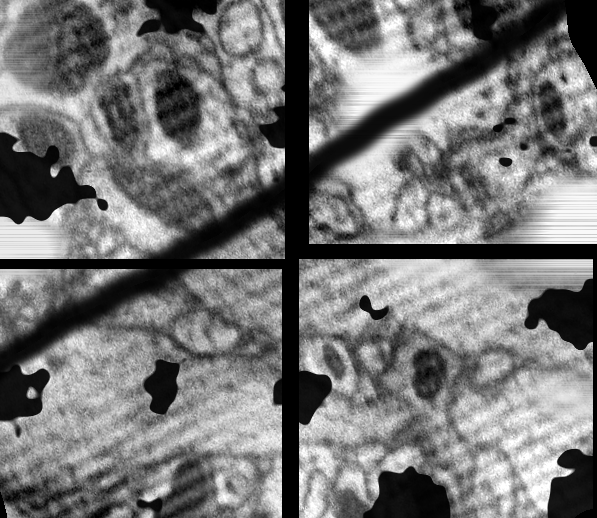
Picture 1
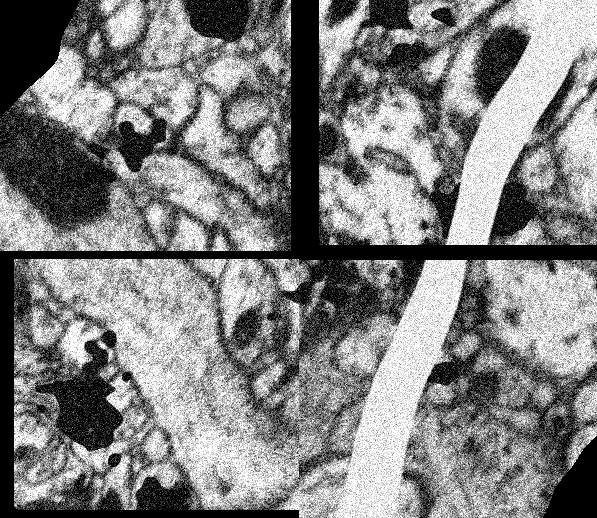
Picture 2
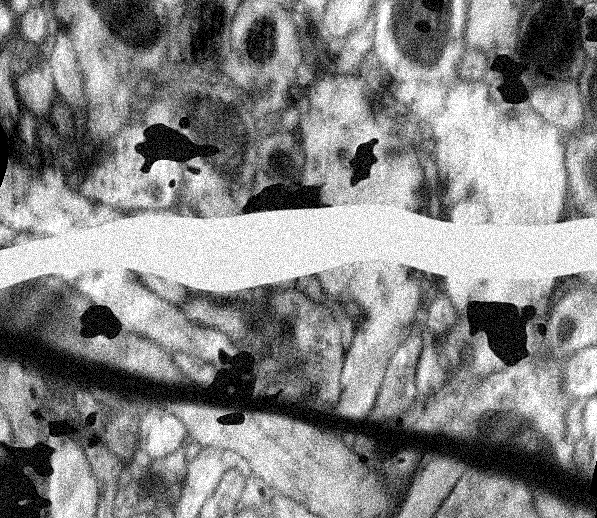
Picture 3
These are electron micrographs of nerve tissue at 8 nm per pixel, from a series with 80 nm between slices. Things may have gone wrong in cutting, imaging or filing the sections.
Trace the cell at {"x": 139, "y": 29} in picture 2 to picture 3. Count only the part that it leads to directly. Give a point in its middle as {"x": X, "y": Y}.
{"x": 67, "y": 80}

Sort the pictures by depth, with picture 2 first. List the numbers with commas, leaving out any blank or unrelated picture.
2, 3, 1

